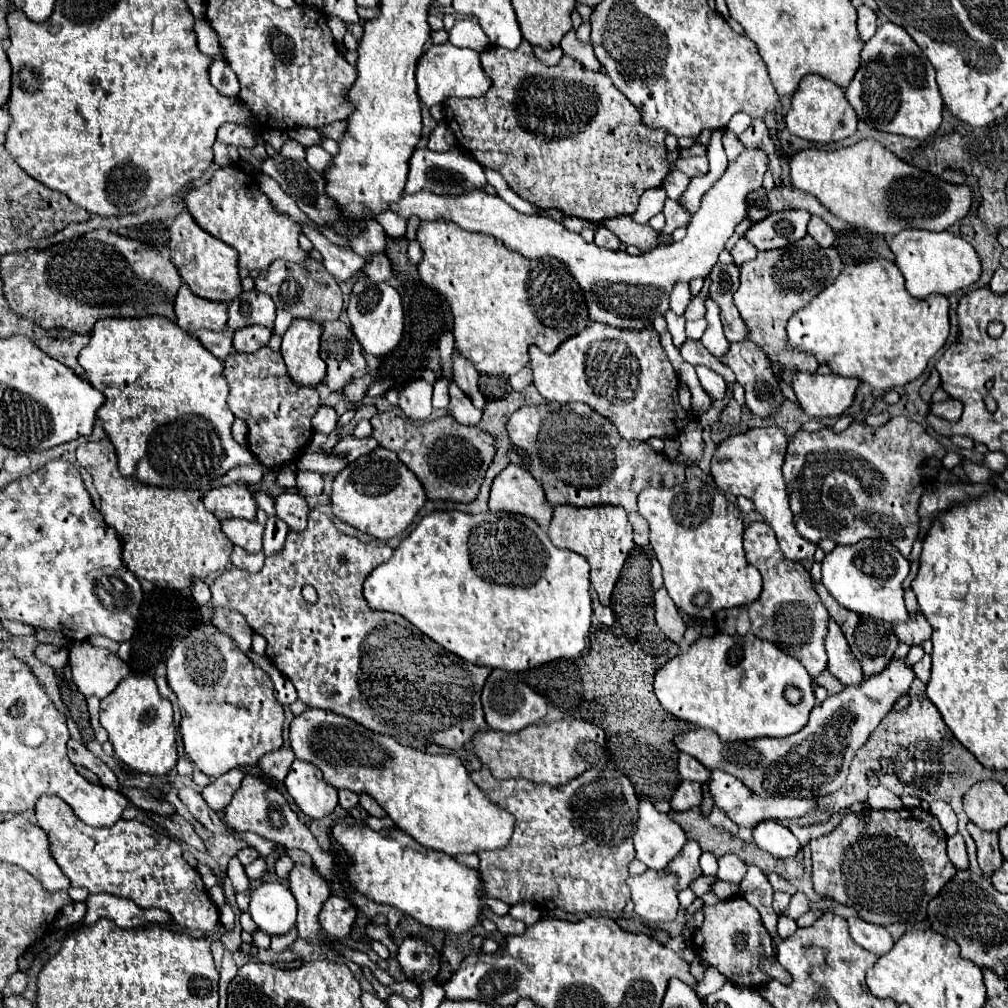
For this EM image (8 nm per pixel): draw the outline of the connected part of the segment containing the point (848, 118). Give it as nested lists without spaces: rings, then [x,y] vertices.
[[[807,75],[797,91],[793,93],[791,107],[785,115],[787,129],[807,141],[817,141],[817,143],[831,143],[831,141],[841,141],[845,137],[851,137],[857,129],[857,115],[853,113],[853,107],[849,105],[845,97],[845,89],[839,85],[827,81],[821,75]]]

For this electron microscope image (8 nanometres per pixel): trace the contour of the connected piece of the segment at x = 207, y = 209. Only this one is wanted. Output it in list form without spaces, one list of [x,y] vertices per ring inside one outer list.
[[[229,165],[217,169],[209,183],[193,189],[185,197],[185,203],[187,211],[205,231],[237,249],[241,269],[267,269],[277,259],[301,263],[307,257],[307,253],[297,243],[301,227],[275,213],[269,205],[269,199],[259,189],[257,179],[241,171],[239,167]]]

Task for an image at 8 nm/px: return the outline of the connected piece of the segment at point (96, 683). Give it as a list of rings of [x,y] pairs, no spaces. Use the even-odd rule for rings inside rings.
[[[75,643],[71,647],[71,669],[77,689],[89,697],[107,697],[127,675],[129,667],[119,655],[91,643]]]

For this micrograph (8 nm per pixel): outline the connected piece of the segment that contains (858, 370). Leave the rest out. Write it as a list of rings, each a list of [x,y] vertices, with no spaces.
[[[873,259],[873,261],[865,261],[865,263],[859,263],[859,265],[845,265],[843,271],[839,273],[839,277],[829,285],[825,287],[817,297],[813,297],[813,301],[803,307],[801,311],[797,311],[789,323],[787,323],[787,345],[795,351],[803,351],[803,353],[809,353],[817,359],[819,365],[829,365],[831,367],[831,373],[837,373],[837,375],[843,375],[843,377],[859,377],[861,381],[869,383],[871,387],[879,389],[879,391],[887,391],[887,389],[893,389],[893,387],[899,387],[899,385],[905,385],[909,381],[913,381],[915,377],[919,377],[929,359],[945,345],[947,341],[947,335],[949,335],[949,301],[947,297],[941,297],[941,295],[933,295],[933,297],[925,297],[923,301],[921,299],[915,299],[911,297],[905,287],[903,287],[903,277],[899,273],[899,269],[893,265],[893,261],[887,261],[887,259]]]

